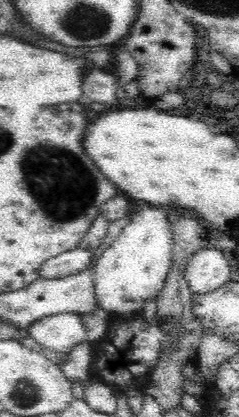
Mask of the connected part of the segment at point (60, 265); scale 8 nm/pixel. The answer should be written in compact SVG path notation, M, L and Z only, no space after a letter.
M77 247L66 253L60 253L44 261L39 268L39 278L43 280L61 280L80 271L85 271L89 266L95 265L98 251L81 249Z

